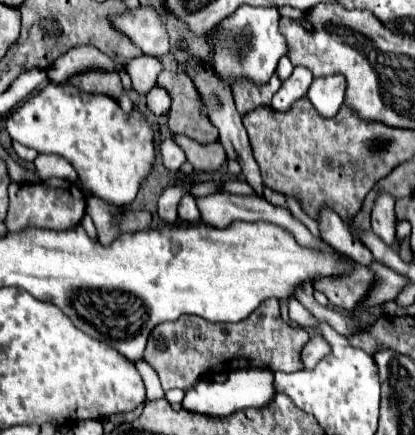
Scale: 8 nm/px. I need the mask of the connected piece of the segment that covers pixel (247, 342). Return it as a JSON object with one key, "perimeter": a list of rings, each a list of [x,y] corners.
{"perimeter":[[[269,298],[265,302],[261,302],[261,306],[251,312],[251,316],[243,322],[237,324],[213,324],[209,320],[203,320],[199,316],[181,316],[175,322],[163,322],[159,326],[153,328],[153,332],[149,334],[147,340],[147,348],[145,348],[145,360],[155,368],[155,372],[161,378],[161,386],[163,390],[171,390],[171,388],[193,388],[199,380],[199,376],[209,374],[209,372],[231,372],[231,370],[239,370],[239,368],[263,368],[263,370],[271,370],[271,372],[295,372],[301,370],[301,360],[299,360],[299,352],[301,348],[309,342],[309,334],[305,328],[293,328],[289,326],[281,314],[279,314],[279,302],[275,298]]]}

